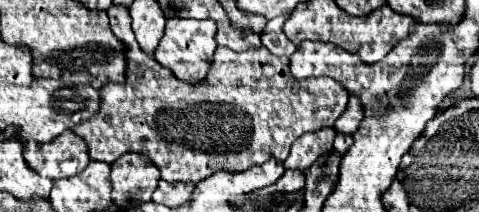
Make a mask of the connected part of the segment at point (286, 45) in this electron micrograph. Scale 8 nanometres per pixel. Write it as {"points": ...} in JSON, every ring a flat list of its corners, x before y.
{"points":[[287,16,285,18,273,18,273,20,269,20,267,22,267,26,265,26,265,32,263,32,263,36,261,36,261,40,263,40,263,46,267,48,267,50,271,50,271,54,275,54,275,56,291,56,297,48,293,46,293,42,291,40,287,40,285,38,285,34,283,34,283,22,287,20]]}

